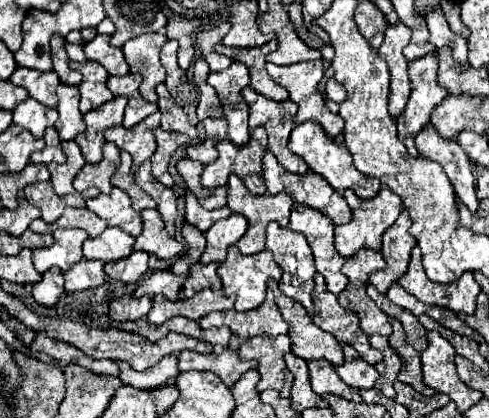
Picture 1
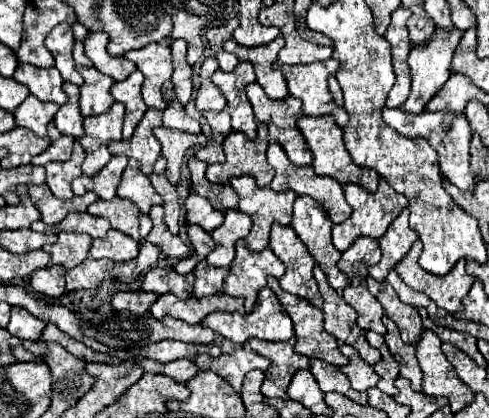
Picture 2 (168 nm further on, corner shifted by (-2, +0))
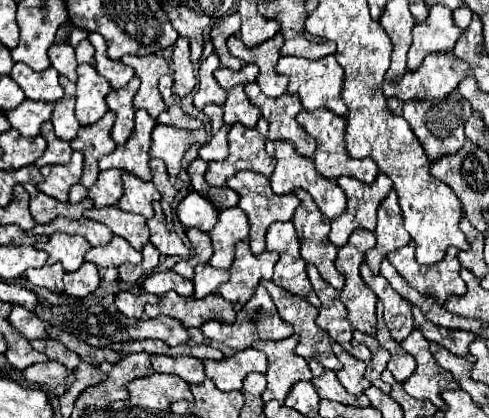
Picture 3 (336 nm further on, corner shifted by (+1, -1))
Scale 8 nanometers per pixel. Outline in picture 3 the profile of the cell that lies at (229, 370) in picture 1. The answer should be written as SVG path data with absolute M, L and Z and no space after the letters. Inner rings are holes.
M246 348L242 352L236 352L230 358L224 358L220 362L206 360L206 376L220 388L220 390L242 390L242 380L250 372L266 372L268 360L266 354L254 348Z

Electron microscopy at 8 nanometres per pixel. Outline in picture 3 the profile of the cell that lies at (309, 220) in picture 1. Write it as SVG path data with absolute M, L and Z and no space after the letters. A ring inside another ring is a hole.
M296 190L294 192L302 204L296 210L292 222L296 226L296 232L300 236L302 244L302 258L308 264L314 264L320 272L320 276L336 290L342 290L344 286L344 276L336 270L334 260L338 254L338 248L328 240L330 232L330 218L326 218L316 202L310 198L306 190Z

